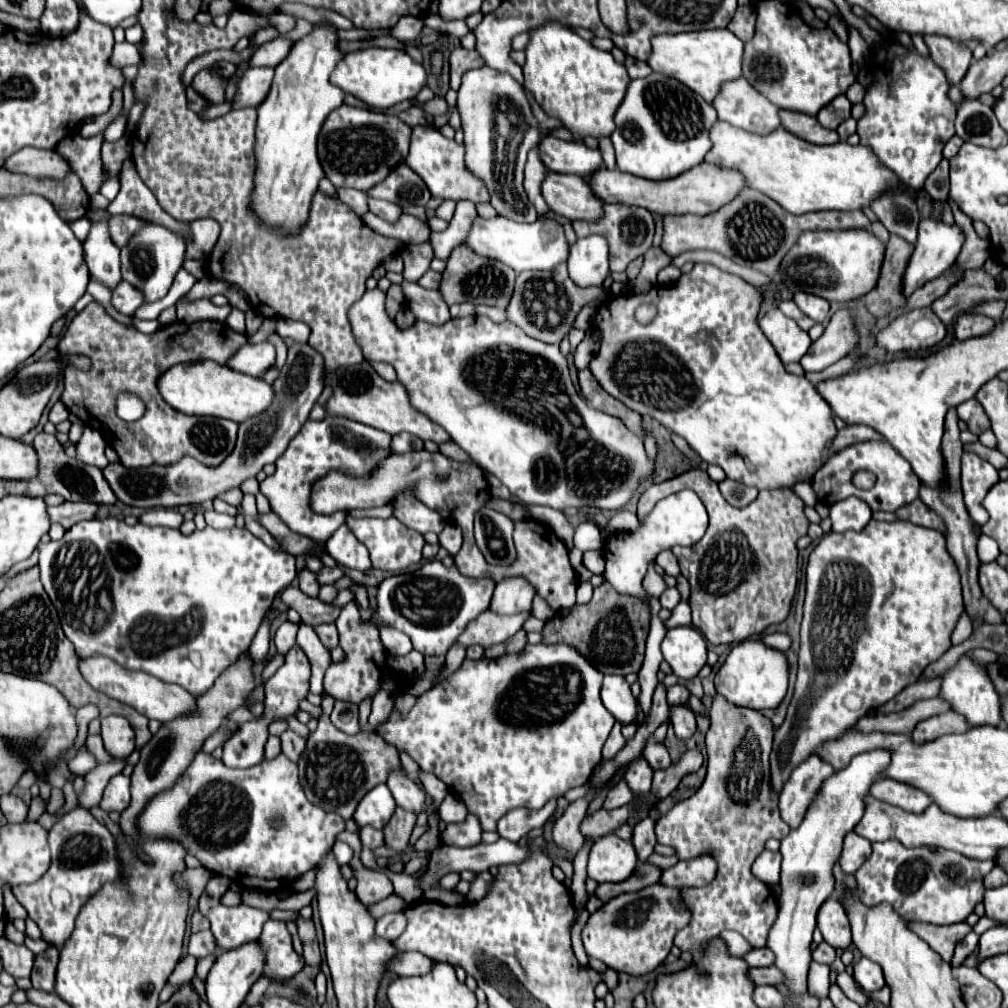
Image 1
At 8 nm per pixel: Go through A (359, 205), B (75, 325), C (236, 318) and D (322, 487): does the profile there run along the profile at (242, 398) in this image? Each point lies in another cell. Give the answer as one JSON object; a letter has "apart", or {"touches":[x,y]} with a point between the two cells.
{"A":"apart","B":{"touches":[180,410]},"C":"apart","D":"apart"}

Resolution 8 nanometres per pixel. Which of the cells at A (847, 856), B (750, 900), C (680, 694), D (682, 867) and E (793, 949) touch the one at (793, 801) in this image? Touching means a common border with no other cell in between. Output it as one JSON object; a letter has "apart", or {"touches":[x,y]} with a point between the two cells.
{"A":"apart","B":{"touches":[780,814]},"C":"apart","D":"apart","E":{"touches":[813,799]}}

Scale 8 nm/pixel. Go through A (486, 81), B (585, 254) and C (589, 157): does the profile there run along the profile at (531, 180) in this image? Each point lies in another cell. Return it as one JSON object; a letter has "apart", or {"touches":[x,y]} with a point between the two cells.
{"A":{"touches":[523,185]},"B":"apart","C":{"touches":[541,159]}}

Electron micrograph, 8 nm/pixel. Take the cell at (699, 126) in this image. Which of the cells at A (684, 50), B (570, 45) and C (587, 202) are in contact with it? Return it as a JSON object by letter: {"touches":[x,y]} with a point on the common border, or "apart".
{"A":{"touches":[684,84]},"B":{"touches":[617,108]},"C":"apart"}

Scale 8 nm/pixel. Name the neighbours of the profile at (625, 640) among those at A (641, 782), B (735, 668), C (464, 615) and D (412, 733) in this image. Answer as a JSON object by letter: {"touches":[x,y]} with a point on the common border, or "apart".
{"A":"apart","B":"apart","C":"apart","D":{"touches":[577,652]}}

